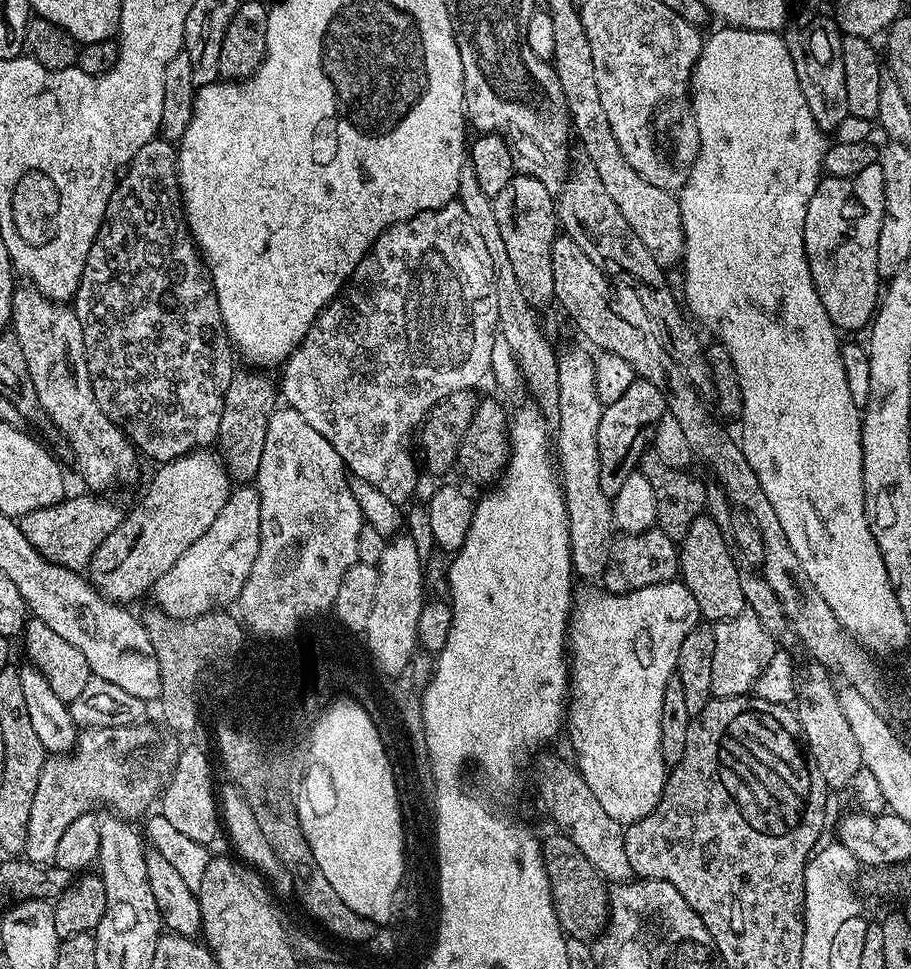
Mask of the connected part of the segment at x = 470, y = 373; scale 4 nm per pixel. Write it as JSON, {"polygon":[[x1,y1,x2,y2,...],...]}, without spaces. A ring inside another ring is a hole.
{"polygon":[[453,202,450,204,443,204,440,208,434,208,431,212,420,212,416,216,411,216,409,220,404,220,401,224,395,224,385,230,380,237,378,237,374,243,372,243,371,249,362,258,362,262,352,271,352,278,348,281,343,292,340,293,336,299,331,300,330,303,320,311,320,316,310,326,310,330,306,334,306,338,302,338,302,342,292,352,292,355,284,361,282,365,282,371,284,371,284,377,280,380,280,388,284,391,283,403,287,407,298,410,298,414,302,414,302,418,306,418,306,422,310,422,310,426,314,426,314,430,318,430,318,434,322,434,329,442,334,446,334,450,338,450,338,454,342,458,345,469,353,477,358,479,365,479,366,482,374,486,375,489,382,491,390,498,391,502,398,505,403,505,404,500,408,500,416,492,416,464,418,468,418,460,414,455,414,437,417,435,418,429,421,424,424,423,425,418,428,417,428,411,439,402,442,398,446,398,450,394,454,394,454,390,466,390,467,388,475,389,476,383,485,375,489,375,492,367,492,347,496,345,498,339,498,329,496,326,496,319,498,318,498,286,496,285,496,271,494,266,490,262,490,253,486,251,486,242,482,242,482,234,478,234,478,226,474,226,474,222,470,222,470,214,466,214,466,210,459,202]]}

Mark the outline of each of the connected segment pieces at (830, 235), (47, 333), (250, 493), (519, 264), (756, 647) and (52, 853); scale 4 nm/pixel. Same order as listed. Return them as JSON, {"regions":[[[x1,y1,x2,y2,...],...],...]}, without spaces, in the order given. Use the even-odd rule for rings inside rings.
{"regions":[[[879,163,866,166,848,178,825,175,806,210,804,245,810,278,818,290,830,322,841,333,871,325,882,296,878,274,878,230,882,230,884,183]],[[31,286,23,287,17,287,12,293,10,330,26,354,26,366,36,387,40,406,72,447,75,463,80,463,85,482,93,488,89,489,96,494,107,493,111,484,131,474,138,449,120,425,102,414,102,406,98,406,98,398,94,398,88,355,82,338,82,322,78,322,75,307,46,298,46,294]],[[236,486,230,495,226,506,222,506,218,518,214,518,210,530,158,578,158,582,150,589,150,596,153,596,155,607,166,613,168,616,180,616,193,618,213,611,217,606,224,606,228,599,239,597,242,586,254,566,254,558,258,558,260,549,260,495,257,494,255,487]],[[523,174,513,175,506,187,492,197,494,218,498,221,498,231,510,253,510,263,514,265,514,275,526,302,537,310,543,310,555,301,554,262,550,262,552,243,558,235,558,217,553,189,546,187,541,180]],[[751,610,729,620,721,620,712,628,714,662,710,673,712,695,716,698,740,698,751,693,756,680,766,670,771,656,778,651,777,641]],[[144,727,85,728,77,735,71,752,52,754,45,759,42,774,38,774,38,790,34,790,34,802,30,802,30,822,23,850,23,855,29,862,51,865,58,854,58,842,62,839,66,826,70,826,74,818,92,812,97,807,96,800,128,800,129,810,140,812,152,799,157,799,158,793,172,777,181,745,176,744,175,735,163,736,156,728]]]}

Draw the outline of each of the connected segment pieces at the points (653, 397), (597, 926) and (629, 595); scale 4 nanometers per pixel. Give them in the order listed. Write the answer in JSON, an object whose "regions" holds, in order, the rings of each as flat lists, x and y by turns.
{"regions":[[[641,378,633,379,632,384,618,398,618,402,603,405,601,421,598,422,597,452,600,459,600,484,604,495,614,498,622,490,622,482,630,473,637,471,645,451,644,439,653,435,660,417,665,415,665,395,662,389]],[[557,834,542,844,544,869,550,882,552,901,556,907,556,917,561,928,571,939,592,942,604,931,608,922,610,907,610,888,603,876,594,870,594,866,574,846,574,842,565,834]],[[679,579,667,580,664,584,650,584,645,588,639,588,633,592,614,593,607,590,588,586,584,593,577,595,572,609,572,618,568,621,568,642,570,649,570,699,566,705,566,732,572,735,572,748,576,751,574,764,579,768,586,786,594,790,594,798,598,798,602,810,610,814,622,826,627,826,646,818,658,806,658,802,664,793,664,781,666,779,666,765,660,749,660,719,662,718,662,698,666,694,666,682,676,670,678,662,678,650,682,650,682,638,690,634,702,617,698,610,698,602,694,602,694,594]]]}

